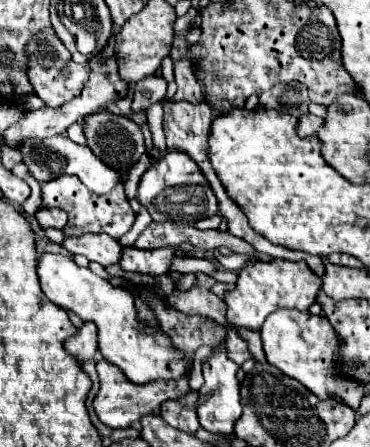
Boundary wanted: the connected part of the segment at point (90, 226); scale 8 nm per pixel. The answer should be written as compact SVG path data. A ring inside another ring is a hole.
M61 176L51 182L43 182L43 208L63 208L69 214L69 222L62 229L65 236L83 236L83 234L109 234L119 240L135 222L135 212L129 206L129 200L123 192L123 186L113 188L109 194L93 194L77 176Z

